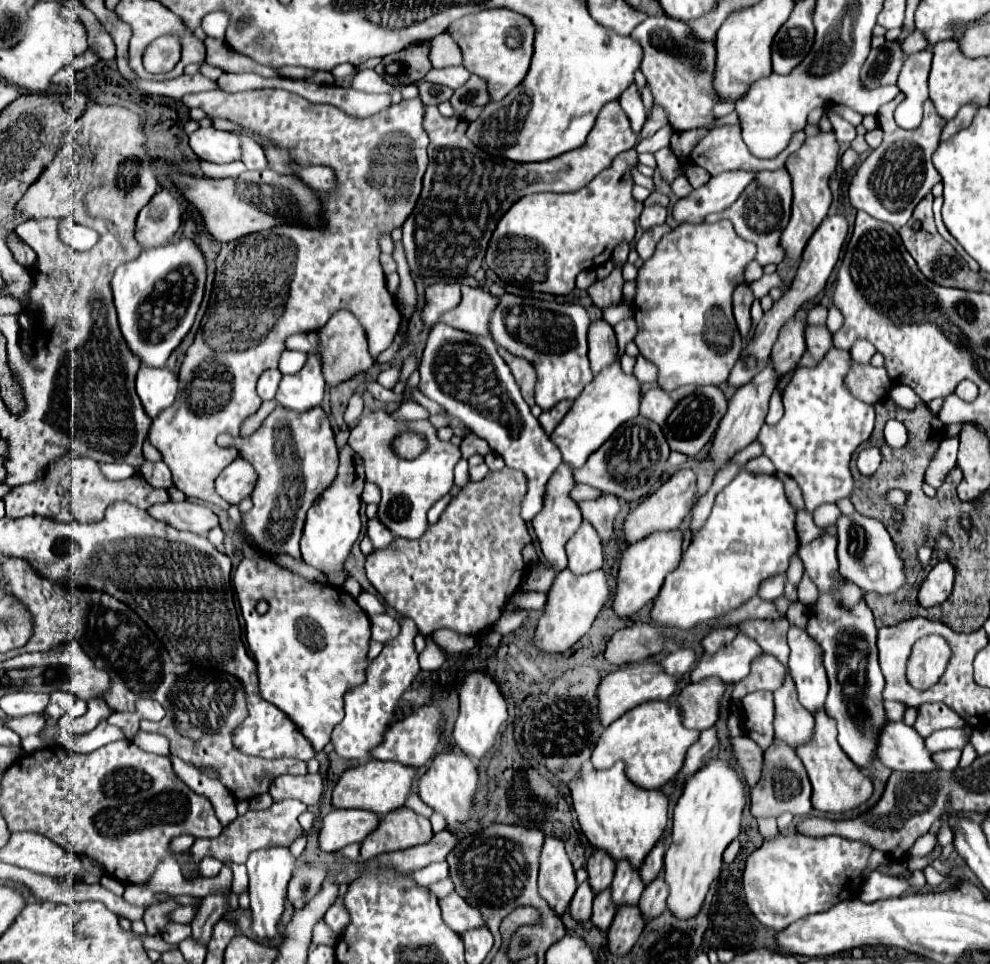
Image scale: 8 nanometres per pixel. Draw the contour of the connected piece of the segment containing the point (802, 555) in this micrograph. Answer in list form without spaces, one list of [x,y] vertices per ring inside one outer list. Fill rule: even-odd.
[[[823,535],[807,545],[801,545],[797,555],[803,561],[809,579],[817,585],[819,593],[835,595],[849,609],[863,599],[863,591],[855,583],[839,577],[837,537]]]

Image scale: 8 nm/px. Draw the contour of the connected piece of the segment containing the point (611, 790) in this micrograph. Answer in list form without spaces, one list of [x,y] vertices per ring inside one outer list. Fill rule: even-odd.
[[[617,761],[609,769],[583,771],[571,783],[571,797],[589,843],[597,849],[607,849],[617,861],[631,859],[635,867],[641,867],[647,851],[651,851],[667,825],[667,795],[661,789],[643,789],[629,781],[625,761]]]

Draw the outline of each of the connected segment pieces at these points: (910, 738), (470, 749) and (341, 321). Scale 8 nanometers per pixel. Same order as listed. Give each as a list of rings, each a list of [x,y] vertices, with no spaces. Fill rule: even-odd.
[[[903,721],[889,723],[883,731],[883,745],[879,743],[879,759],[893,771],[935,773],[939,765],[927,749],[925,739]]]
[[[475,671],[465,677],[461,693],[459,693],[459,701],[461,701],[461,713],[455,721],[455,731],[453,731],[455,749],[467,757],[483,759],[487,751],[491,751],[491,747],[495,745],[501,725],[507,721],[507,703],[499,687],[483,671]]]
[[[337,311],[319,331],[319,339],[323,343],[323,351],[327,351],[327,371],[323,373],[327,385],[337,385],[341,381],[347,381],[353,375],[363,373],[373,365],[373,357],[367,351],[367,335],[359,319],[351,311]]]

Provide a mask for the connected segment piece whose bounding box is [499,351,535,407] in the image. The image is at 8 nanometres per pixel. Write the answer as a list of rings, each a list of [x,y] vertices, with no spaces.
[[[499,351],[499,355],[505,359],[505,363],[509,365],[521,393],[523,393],[523,399],[527,401],[529,407],[535,405],[535,399],[533,399],[533,385],[535,385],[535,369],[531,367],[531,363],[527,363],[525,359],[519,359],[515,355],[511,355],[509,351]]]

